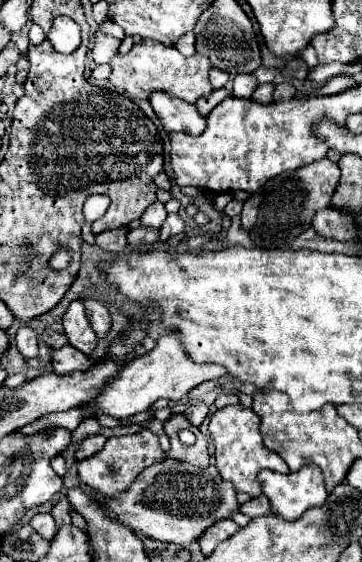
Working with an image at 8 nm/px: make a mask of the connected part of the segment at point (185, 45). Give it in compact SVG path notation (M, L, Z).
M193 32L183 34L183 36L177 40L175 48L177 48L183 56L193 56L193 54L195 54L195 34L193 34Z

